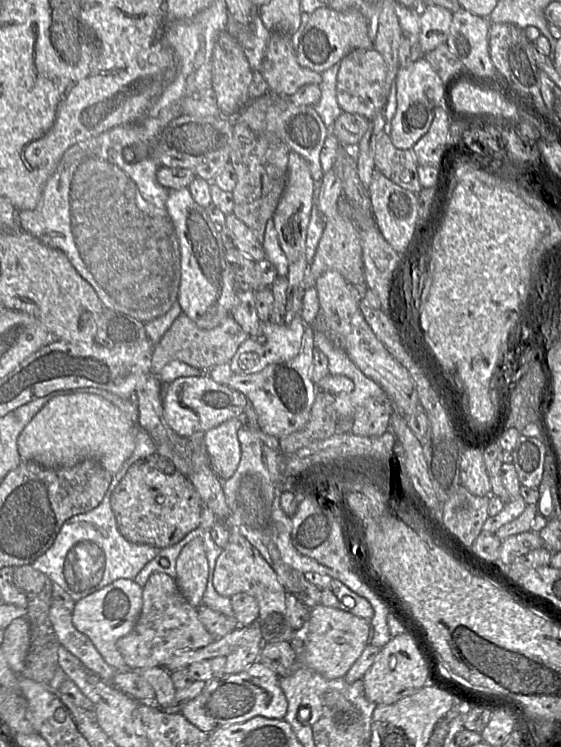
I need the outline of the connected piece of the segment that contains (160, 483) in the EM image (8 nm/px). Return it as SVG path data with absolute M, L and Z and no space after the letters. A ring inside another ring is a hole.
M154 453L130 467L111 496L111 508L120 533L128 541L164 549L178 543L189 532L199 527L203 503L188 478L177 471L168 458Z

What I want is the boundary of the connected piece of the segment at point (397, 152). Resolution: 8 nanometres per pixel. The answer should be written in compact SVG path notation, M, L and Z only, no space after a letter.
M381 132L377 136L374 156L375 169L379 170L384 176L402 188L418 194L422 186L418 176L418 162L411 149L401 150L396 148L390 138L390 135Z

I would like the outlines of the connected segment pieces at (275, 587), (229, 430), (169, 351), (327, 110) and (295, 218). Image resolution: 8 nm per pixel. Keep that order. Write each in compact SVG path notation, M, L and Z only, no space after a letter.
M238 526L229 527L229 539L218 556L212 575L212 584L216 592L224 597L238 593L252 595L258 602L259 614L254 623L259 626L264 643L290 642L293 629L286 611L287 592L279 583L272 566L259 551L240 533Z
M232 418L204 434L210 466L221 481L230 478L240 462L238 430L241 426L239 418Z
M181 313L160 342L155 345L151 359L151 373L159 375L161 369L172 360L179 360L201 371L208 371L216 365L229 363L239 346L248 338L249 335L231 315L215 328L202 329Z
M335 64L321 73L321 95L314 108L325 125L332 127L337 117L343 112L337 101L336 83L339 64Z
M289 151L287 184L272 216L280 247L288 260L286 275L288 278L287 305L283 316L283 323L292 322L295 317L300 316L302 309L302 299L305 290L303 279L309 266L306 257L306 237L313 207L314 188L315 181L311 176L306 161L296 152Z

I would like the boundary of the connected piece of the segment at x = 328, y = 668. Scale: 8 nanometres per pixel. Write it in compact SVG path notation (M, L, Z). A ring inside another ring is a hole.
M316 605L310 610L309 631L301 663L326 679L344 678L368 643L371 643L372 637L370 621L348 611Z

